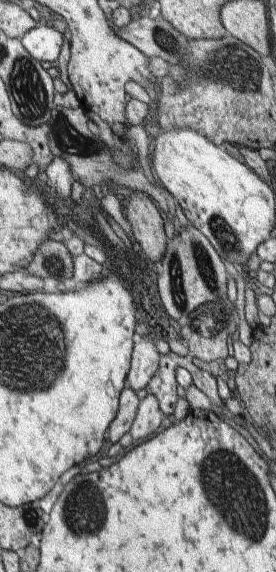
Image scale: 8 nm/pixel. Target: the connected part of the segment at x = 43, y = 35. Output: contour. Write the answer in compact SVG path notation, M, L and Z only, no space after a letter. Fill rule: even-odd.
M42 22L19 39L28 54L38 62L58 60L63 45L63 35Z

